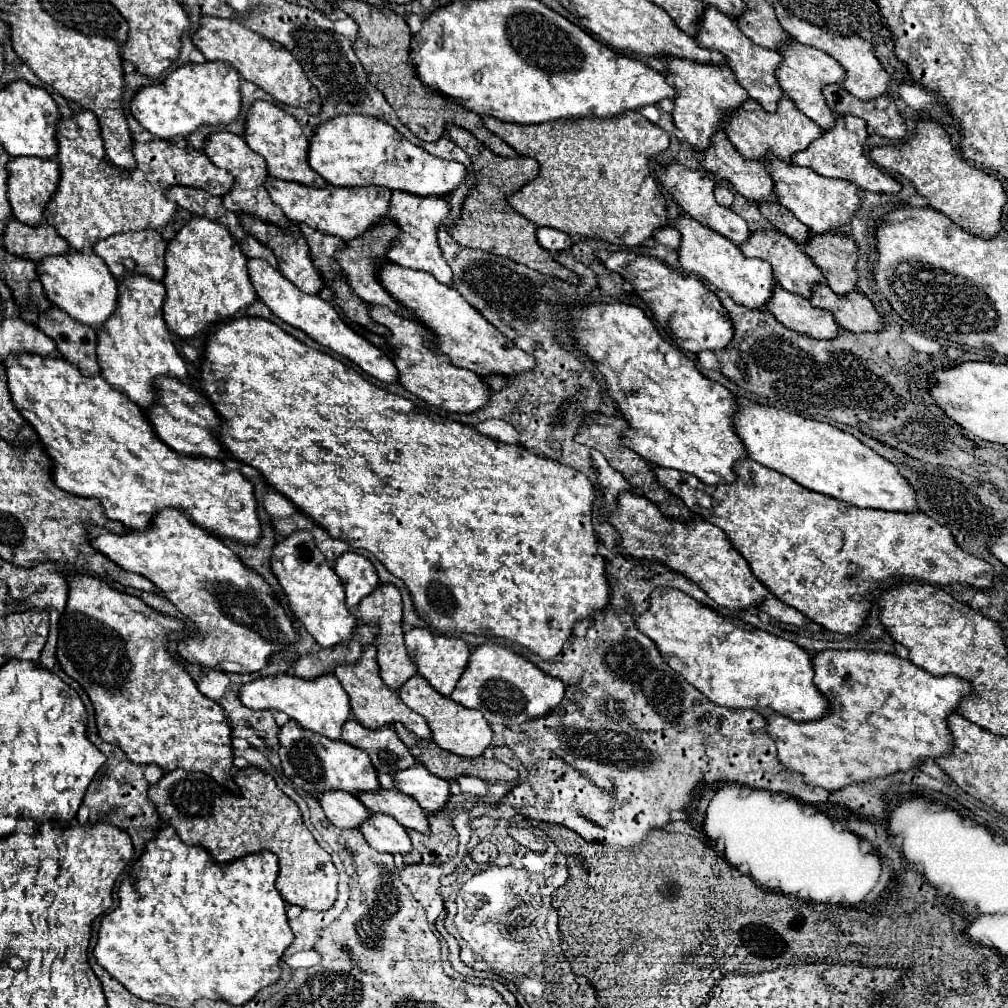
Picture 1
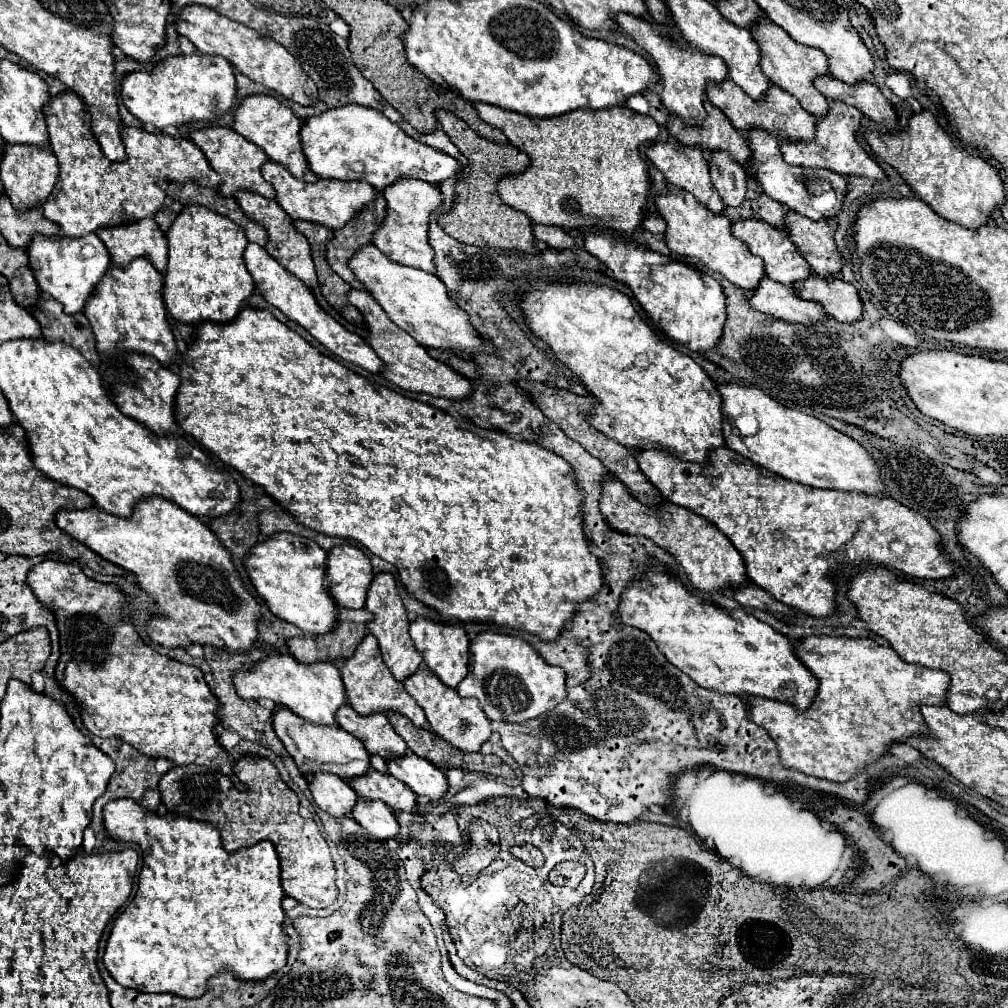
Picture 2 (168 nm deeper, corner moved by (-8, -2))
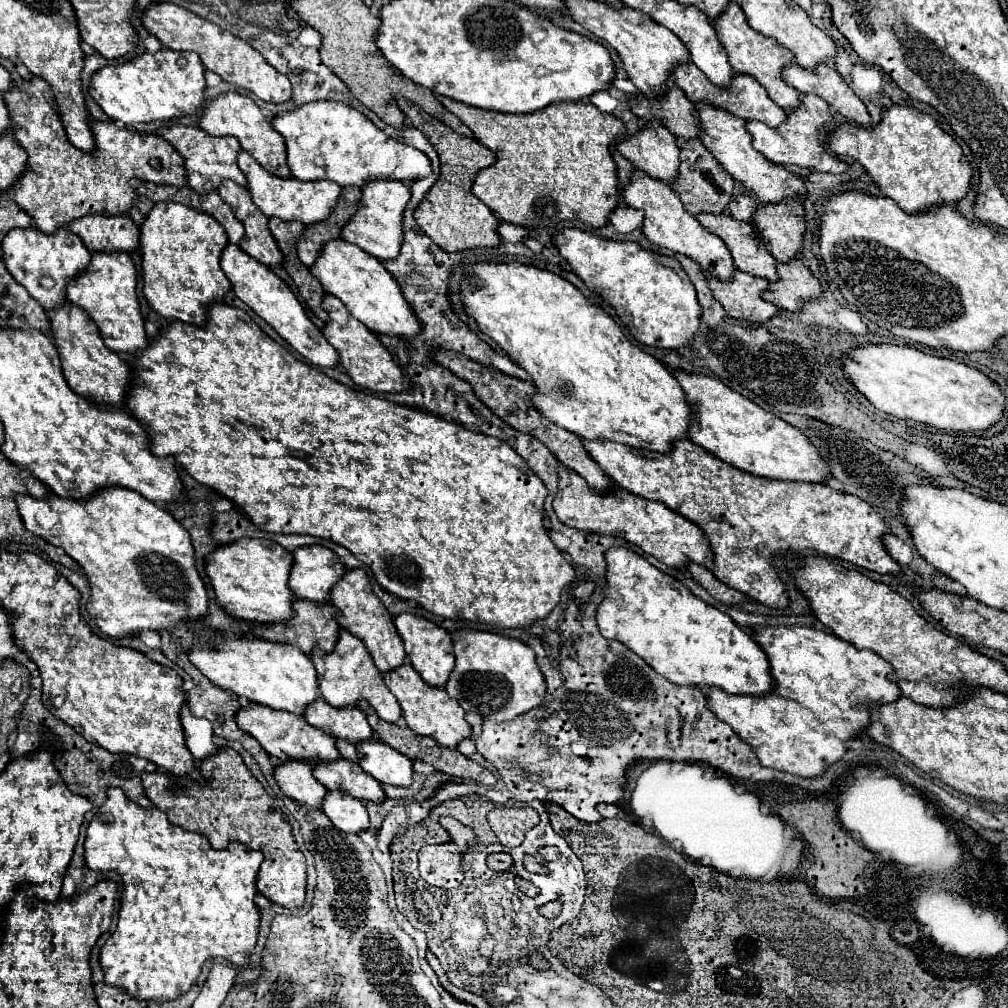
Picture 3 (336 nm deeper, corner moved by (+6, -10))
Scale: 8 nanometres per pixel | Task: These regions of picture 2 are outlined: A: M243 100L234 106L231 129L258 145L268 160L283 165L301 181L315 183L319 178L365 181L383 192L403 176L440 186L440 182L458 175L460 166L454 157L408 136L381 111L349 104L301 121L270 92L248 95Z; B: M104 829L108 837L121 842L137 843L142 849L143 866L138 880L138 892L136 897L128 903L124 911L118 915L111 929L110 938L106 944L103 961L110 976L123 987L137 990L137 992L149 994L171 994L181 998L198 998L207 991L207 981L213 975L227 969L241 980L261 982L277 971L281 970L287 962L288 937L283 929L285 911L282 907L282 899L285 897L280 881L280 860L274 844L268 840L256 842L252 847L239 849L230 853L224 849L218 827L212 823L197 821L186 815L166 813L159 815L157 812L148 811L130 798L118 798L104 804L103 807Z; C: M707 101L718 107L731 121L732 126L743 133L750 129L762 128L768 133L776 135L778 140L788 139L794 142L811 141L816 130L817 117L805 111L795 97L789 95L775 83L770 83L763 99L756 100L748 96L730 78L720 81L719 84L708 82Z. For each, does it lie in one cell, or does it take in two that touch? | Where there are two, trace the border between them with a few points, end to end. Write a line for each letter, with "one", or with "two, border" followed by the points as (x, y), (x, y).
A: two, border (302, 121), (299, 128), (301, 152), (308, 167), (319, 177)
B: one
C: one

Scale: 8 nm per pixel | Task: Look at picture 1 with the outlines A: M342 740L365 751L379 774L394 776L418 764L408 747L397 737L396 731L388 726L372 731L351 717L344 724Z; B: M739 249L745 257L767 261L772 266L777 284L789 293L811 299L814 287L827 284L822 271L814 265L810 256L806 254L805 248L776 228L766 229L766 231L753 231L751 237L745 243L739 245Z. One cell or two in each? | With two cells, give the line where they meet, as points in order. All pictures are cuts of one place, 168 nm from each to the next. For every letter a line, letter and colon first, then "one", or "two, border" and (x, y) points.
A: one
B: one

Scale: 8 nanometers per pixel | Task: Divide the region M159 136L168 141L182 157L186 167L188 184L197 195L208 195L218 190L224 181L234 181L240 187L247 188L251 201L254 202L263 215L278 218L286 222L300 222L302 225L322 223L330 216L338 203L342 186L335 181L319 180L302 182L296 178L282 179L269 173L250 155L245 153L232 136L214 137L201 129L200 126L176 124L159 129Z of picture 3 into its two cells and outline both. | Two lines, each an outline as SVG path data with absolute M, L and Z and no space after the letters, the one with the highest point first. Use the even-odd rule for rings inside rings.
M176 124L159 129L159 136L168 141L182 157L186 167L188 184L197 195L208 195L208 193L218 190L224 181L234 181L240 187L247 188L248 180L237 163L238 155L242 152L242 146L232 136L214 137L201 129L200 126L186 126Z
M244 150L238 155L237 163L248 180L247 191L250 192L251 201L258 206L263 215L269 218L300 222L305 226L322 223L334 210L343 189L335 181L302 182L296 178L282 179L266 171L252 155L245 153Z

